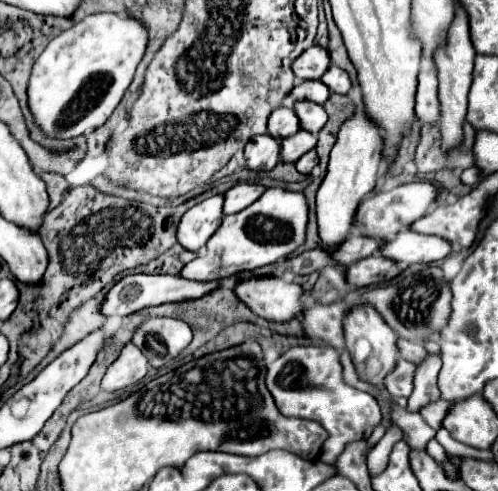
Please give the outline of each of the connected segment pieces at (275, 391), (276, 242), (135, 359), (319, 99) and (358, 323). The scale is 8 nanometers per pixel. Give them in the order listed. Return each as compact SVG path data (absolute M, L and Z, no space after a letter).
M330 345L322 347L292 347L280 355L274 363L268 365L266 387L270 389L276 407L288 417L302 417L318 421L326 431L328 439L322 445L320 459L332 465L348 443L368 439L372 429L382 421L376 401L342 381L340 351Z
M266 189L256 203L240 213L226 215L218 231L206 243L206 255L190 261L180 275L186 279L210 281L224 279L238 271L252 271L282 257L288 257L298 245L304 243L308 223L308 205L302 193L292 193L286 189Z
M128 343L122 349L120 357L108 367L108 371L102 379L102 389L108 393L126 389L126 387L138 383L146 373L148 373L146 357L134 343Z
M304 81L304 83L296 85L290 91L288 101L290 103L296 103L296 101L312 101L312 103L324 105L324 101L328 99L328 95L330 95L330 91L328 91L328 87L322 81Z
M356 307L356 311L350 311L344 319L344 331L346 331L346 347L352 355L352 363L356 365L358 377L372 385L382 385L384 377L394 369L394 365L400 359L398 351L398 335L386 327L384 319L372 309L372 307Z

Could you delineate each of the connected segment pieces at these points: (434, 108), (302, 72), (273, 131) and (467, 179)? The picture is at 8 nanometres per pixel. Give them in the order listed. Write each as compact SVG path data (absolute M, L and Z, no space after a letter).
M422 67L418 75L418 89L416 89L416 117L420 123L438 123L440 119L440 105L438 105L438 79L434 67Z
M310 47L298 55L292 63L292 71L298 79L320 79L328 69L328 51L324 47Z
M290 105L276 109L268 119L268 133L270 133L270 137L274 137L278 141L294 135L298 129L300 129L300 123Z
M470 167L462 173L462 183L466 183L466 185L476 187L480 183L480 179L482 179L482 171L478 167Z

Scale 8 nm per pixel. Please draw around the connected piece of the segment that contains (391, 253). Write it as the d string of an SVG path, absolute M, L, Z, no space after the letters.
M400 231L396 239L386 241L380 247L380 255L392 259L400 268L407 268L412 263L434 263L450 253L450 243L414 231Z

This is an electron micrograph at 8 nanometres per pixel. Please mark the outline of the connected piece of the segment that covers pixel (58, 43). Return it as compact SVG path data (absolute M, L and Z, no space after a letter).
M116 13L88 15L62 31L36 59L28 85L28 101L36 123L52 137L76 137L98 129L112 115L148 45L148 27Z

